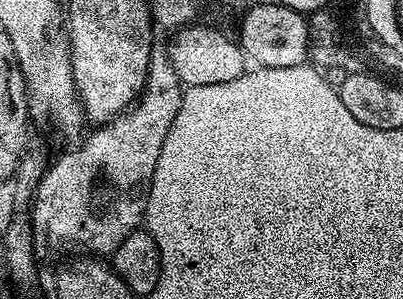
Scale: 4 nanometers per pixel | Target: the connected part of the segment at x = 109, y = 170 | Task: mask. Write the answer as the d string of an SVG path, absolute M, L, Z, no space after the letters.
M162 51L151 52L146 86L142 88L134 104L126 112L93 128L96 130L80 147L62 154L47 166L30 203L30 222L37 258L56 257L65 250L72 249L82 249L92 252L89 254L106 257L113 254L128 234L143 224L156 161L172 127L172 119L176 119L176 111L180 111L182 106L183 92L183 86L172 71L170 58Z

